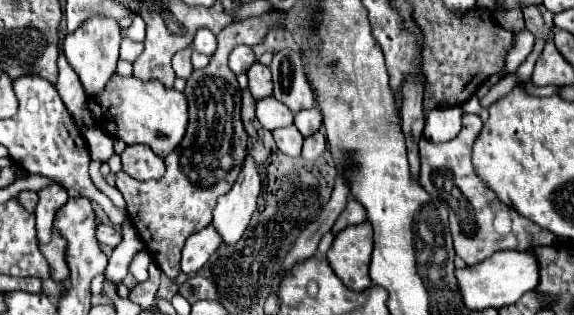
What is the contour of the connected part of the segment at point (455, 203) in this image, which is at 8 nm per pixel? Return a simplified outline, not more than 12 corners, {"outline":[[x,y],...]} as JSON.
{"outline":[[464,115],[446,143],[420,137],[420,185],[444,203],[456,255],[468,265],[558,237],[508,209],[474,173],[482,129]]}

